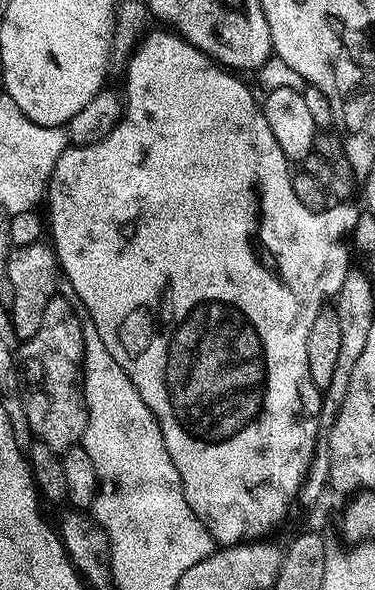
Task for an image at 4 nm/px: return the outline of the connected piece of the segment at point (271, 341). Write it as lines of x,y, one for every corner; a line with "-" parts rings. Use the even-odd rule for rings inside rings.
162,31
148,33
129,59
129,98
127,94
120,124
103,141
90,146
70,145
63,156
59,156
47,191
47,230
53,233
51,245
57,251
60,273
71,282
79,299
86,304
87,312
91,312
91,320
95,320
107,352
115,356
115,364
131,376
135,392
139,392
143,404
151,408
163,432
163,444
167,444
167,452
171,452
175,472
179,472
183,496
187,496
191,512
203,520
218,547
237,546
240,542
264,539
288,516
313,462
319,441
318,415
323,394
311,378
307,340
315,316
326,305
325,298
332,299
339,292
351,268
349,241
359,210
349,206
353,204
333,204
323,212
303,208
295,196
290,160
283,148
279,148
279,140
275,140
275,132
271,132
271,124
267,124
258,99
257,102
253,99
252,92
237,79
240,77
236,73
222,68
180,35

